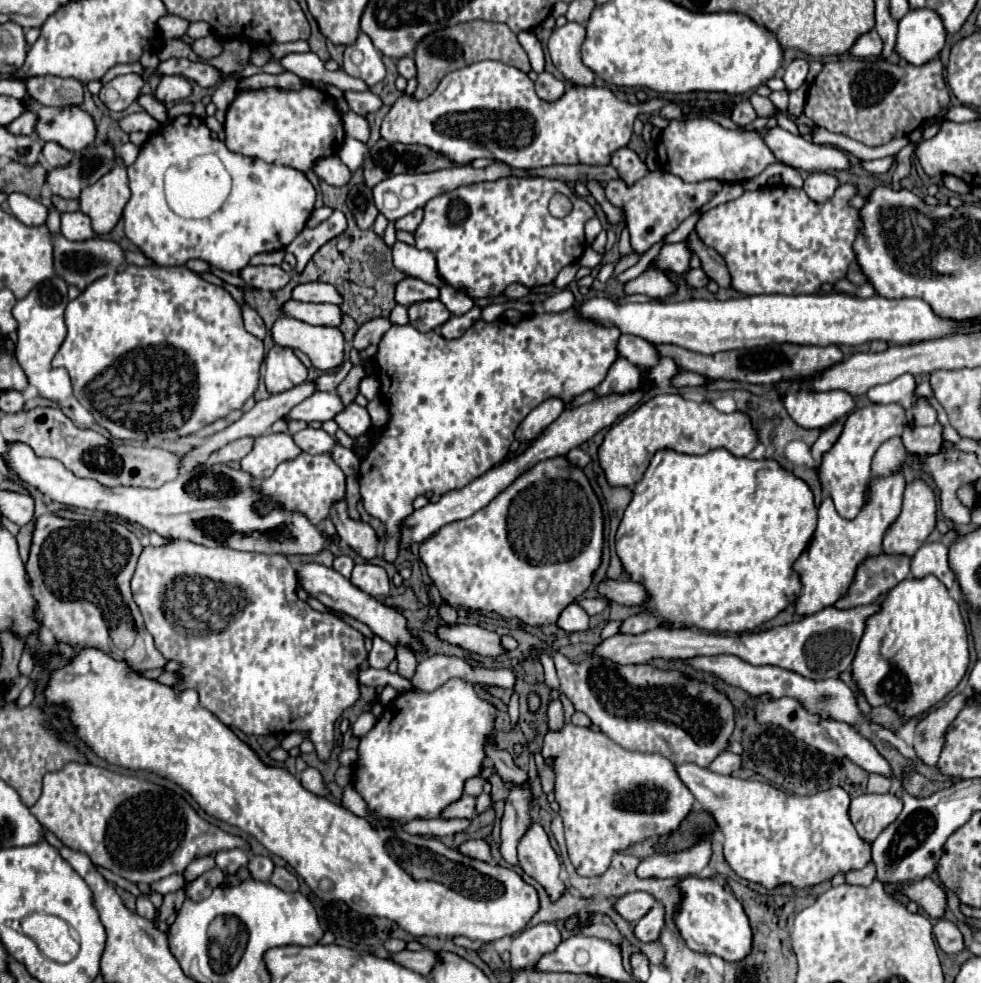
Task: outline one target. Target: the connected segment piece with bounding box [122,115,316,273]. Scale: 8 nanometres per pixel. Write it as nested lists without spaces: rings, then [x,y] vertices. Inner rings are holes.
[[[180,115],[166,127],[162,125],[154,131],[142,143],[136,161],[128,167],[128,177],[132,197],[122,213],[124,233],[152,263],[162,267],[186,265],[190,259],[202,259],[228,273],[240,271],[248,265],[250,257],[280,251],[292,243],[304,229],[316,199],[316,191],[304,173],[228,151],[222,141],[210,137],[204,119],[196,115]],[[206,153],[214,153],[224,167],[228,167],[232,191],[224,207],[208,219],[180,219],[180,215],[172,215],[164,199],[164,173],[176,163],[188,163],[188,159]]]

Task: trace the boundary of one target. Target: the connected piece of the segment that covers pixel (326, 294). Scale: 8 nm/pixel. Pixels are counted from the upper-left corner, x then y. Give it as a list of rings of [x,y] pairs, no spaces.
[[[328,283],[298,285],[292,291],[292,297],[296,301],[304,301],[304,303],[332,303],[332,305],[344,303],[344,297],[338,293],[338,289],[334,285],[328,285]]]

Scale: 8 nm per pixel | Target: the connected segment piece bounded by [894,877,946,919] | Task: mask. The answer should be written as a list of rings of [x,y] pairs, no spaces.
[[[930,877],[906,883],[896,887],[894,893],[906,895],[910,901],[918,903],[932,919],[940,919],[946,911],[946,893],[944,889]]]

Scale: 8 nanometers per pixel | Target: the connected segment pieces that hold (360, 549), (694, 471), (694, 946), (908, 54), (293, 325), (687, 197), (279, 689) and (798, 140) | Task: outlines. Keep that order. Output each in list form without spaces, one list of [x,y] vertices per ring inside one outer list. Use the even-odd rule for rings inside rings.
[[[336,503],[336,511],[332,511],[332,523],[334,523],[340,539],[350,549],[354,549],[362,559],[370,561],[376,557],[378,547],[380,547],[380,539],[378,539],[376,531],[366,523],[352,521],[348,517],[346,503]]]
[[[662,449],[650,461],[648,471],[638,481],[638,485],[634,489],[634,497],[624,511],[622,523],[616,533],[616,551],[618,551],[618,557],[622,559],[624,571],[632,577],[632,581],[644,583],[644,587],[648,591],[646,609],[650,613],[660,615],[662,619],[674,623],[676,627],[694,625],[704,631],[742,633],[746,629],[752,631],[754,627],[762,625],[764,621],[770,621],[780,611],[784,611],[790,603],[796,601],[796,597],[800,595],[802,583],[800,583],[798,573],[792,569],[792,565],[800,557],[804,547],[808,545],[808,539],[812,537],[814,529],[816,529],[816,505],[814,505],[814,495],[812,495],[808,483],[798,479],[794,473],[786,471],[784,467],[780,467],[778,461],[774,461],[774,459],[754,461],[748,457],[736,457],[726,449],[712,449],[706,455],[686,455],[686,453],[676,453],[672,449]]]
[[[686,877],[680,881],[680,891],[682,903],[676,915],[676,925],[680,927],[688,947],[702,955],[718,955],[730,963],[746,959],[752,951],[752,929],[738,899],[716,879]]]
[[[912,9],[900,19],[896,53],[912,65],[924,65],[938,57],[944,47],[946,29],[932,9]]]
[[[280,317],[272,327],[276,345],[306,353],[320,371],[332,371],[344,363],[344,335],[336,327],[314,327],[294,317]]]
[[[654,171],[648,173],[644,179],[636,181],[632,187],[628,187],[622,179],[610,181],[606,185],[606,197],[614,207],[622,207],[626,211],[626,225],[630,229],[632,249],[644,253],[652,245],[662,241],[664,235],[674,231],[686,217],[704,207],[720,189],[722,189],[720,181],[714,179],[702,183],[684,183],[680,177],[672,173]]]
[[[178,539],[164,547],[144,547],[136,573],[132,577],[132,593],[134,599],[142,611],[142,617],[146,621],[146,629],[152,633],[156,649],[166,659],[176,659],[182,667],[178,669],[178,681],[172,685],[176,693],[182,693],[184,689],[196,689],[200,691],[200,701],[204,707],[220,719],[230,729],[238,729],[248,735],[274,735],[274,733],[292,733],[292,731],[304,731],[308,739],[314,743],[316,753],[320,759],[326,759],[334,747],[334,725],[336,719],[342,715],[344,709],[352,707],[360,697],[360,685],[358,685],[358,671],[360,663],[368,657],[368,651],[364,647],[364,635],[350,625],[346,625],[342,619],[330,615],[330,613],[318,613],[314,611],[306,601],[300,601],[296,595],[296,575],[292,575],[292,565],[284,555],[264,555],[264,553],[248,553],[248,551],[234,551],[230,547],[204,547],[196,545],[186,539]]]
[[[780,127],[762,129],[764,141],[784,165],[800,171],[846,171],[850,169],[848,153],[832,145],[814,145],[798,135],[792,135]]]

